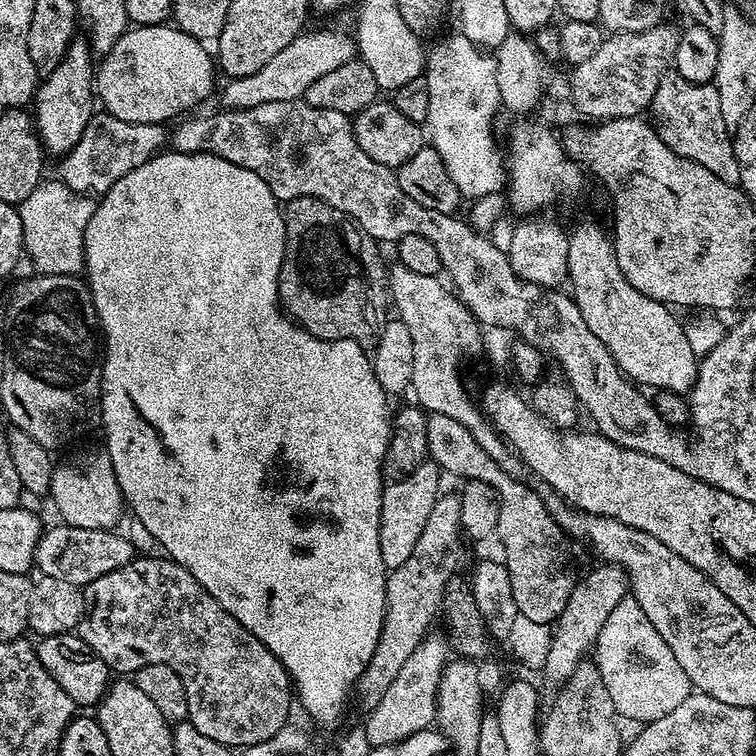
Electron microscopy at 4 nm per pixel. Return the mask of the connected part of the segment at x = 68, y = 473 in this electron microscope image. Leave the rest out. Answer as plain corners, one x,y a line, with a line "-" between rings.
104,450
76,452
73,456
66,457
61,464
59,461
52,469
48,496
60,515
59,519
82,530
115,529
120,515
126,512
124,495
118,486
114,466

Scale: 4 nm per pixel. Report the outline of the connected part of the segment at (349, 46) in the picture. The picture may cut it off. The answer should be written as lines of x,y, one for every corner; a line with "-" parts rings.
305,31
294,38
290,46
280,53
274,54
262,70
254,70
254,74
234,76
225,79
219,85
219,107
224,110
246,110
250,106
262,106
264,102
290,102
299,100
304,92
322,74
330,74
330,70
338,70
338,66
346,66
346,62
357,59
356,41
344,32
311,32

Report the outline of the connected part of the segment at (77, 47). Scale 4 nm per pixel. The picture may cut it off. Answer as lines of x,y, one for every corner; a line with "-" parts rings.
73,38
70,42
62,62
54,66
52,72
47,73
39,81
34,93
34,121
36,133
43,145
43,151
49,157
63,158
74,146
78,146
78,138
82,138
82,130
94,115
94,53
92,45
84,38

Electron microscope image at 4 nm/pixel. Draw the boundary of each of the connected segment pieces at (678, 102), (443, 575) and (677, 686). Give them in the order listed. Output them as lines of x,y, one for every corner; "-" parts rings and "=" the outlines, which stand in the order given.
675,70
665,72
654,90
650,109
650,123
655,128
658,138
682,158
706,166
710,174
722,178
722,182
739,185
740,171
738,162
732,156
732,137
726,122
722,122
722,109
718,102
718,90
715,83
695,84
686,82
682,74
=
441,494
434,502
434,510
430,510
430,519
426,521
410,558
388,573
382,634
378,638
378,646
374,646
374,658
370,658
354,689
357,697
364,696
365,705
371,706
380,701
382,694
390,690
390,682
394,682
402,666
406,666
406,658
410,658
424,637
429,635
431,628
428,627
441,611
447,583
458,572
460,540
460,497
456,494
=
625,597
614,608
599,632
594,645
594,663
602,674
602,680
613,699
616,713
645,724
657,721
684,702
693,687
686,672
670,651
650,620
643,614
637,600

